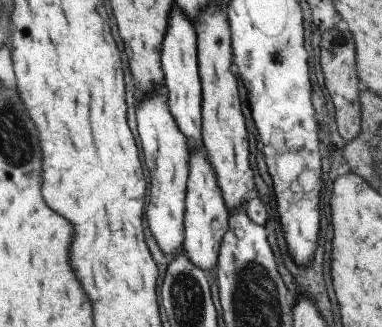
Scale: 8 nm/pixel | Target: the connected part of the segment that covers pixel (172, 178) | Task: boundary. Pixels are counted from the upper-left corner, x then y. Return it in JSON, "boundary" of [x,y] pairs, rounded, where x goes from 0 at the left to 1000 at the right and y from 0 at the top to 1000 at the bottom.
{"boundary":[[[401,263],[390,275],[390,300],[374,300],[359,318],[353,361],[359,361],[359,416],[374,459],[374,502],[390,520],[390,618],[380,636],[385,691],[411,752],[421,758],[421,777],[453,792],[471,771],[482,734],[482,609],[495,465],[484,416],[469,404],[453,355],[442,349],[437,312],[442,306],[429,263]]]}

